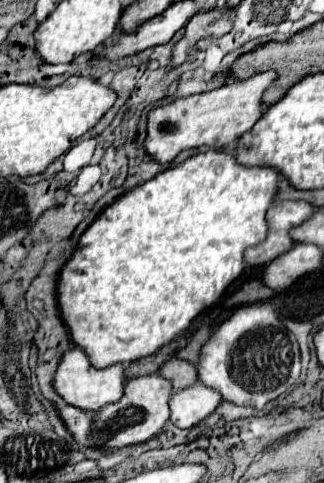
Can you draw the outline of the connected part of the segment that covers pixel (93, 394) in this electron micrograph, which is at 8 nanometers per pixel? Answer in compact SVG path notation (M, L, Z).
M72 347L70 351L66 351L66 355L62 357L62 363L58 365L58 371L54 375L54 387L64 397L66 403L80 407L84 411L100 411L102 407L122 399L122 391L128 381L124 371L126 371L126 367L122 363L110 365L104 369L96 369L80 347Z

